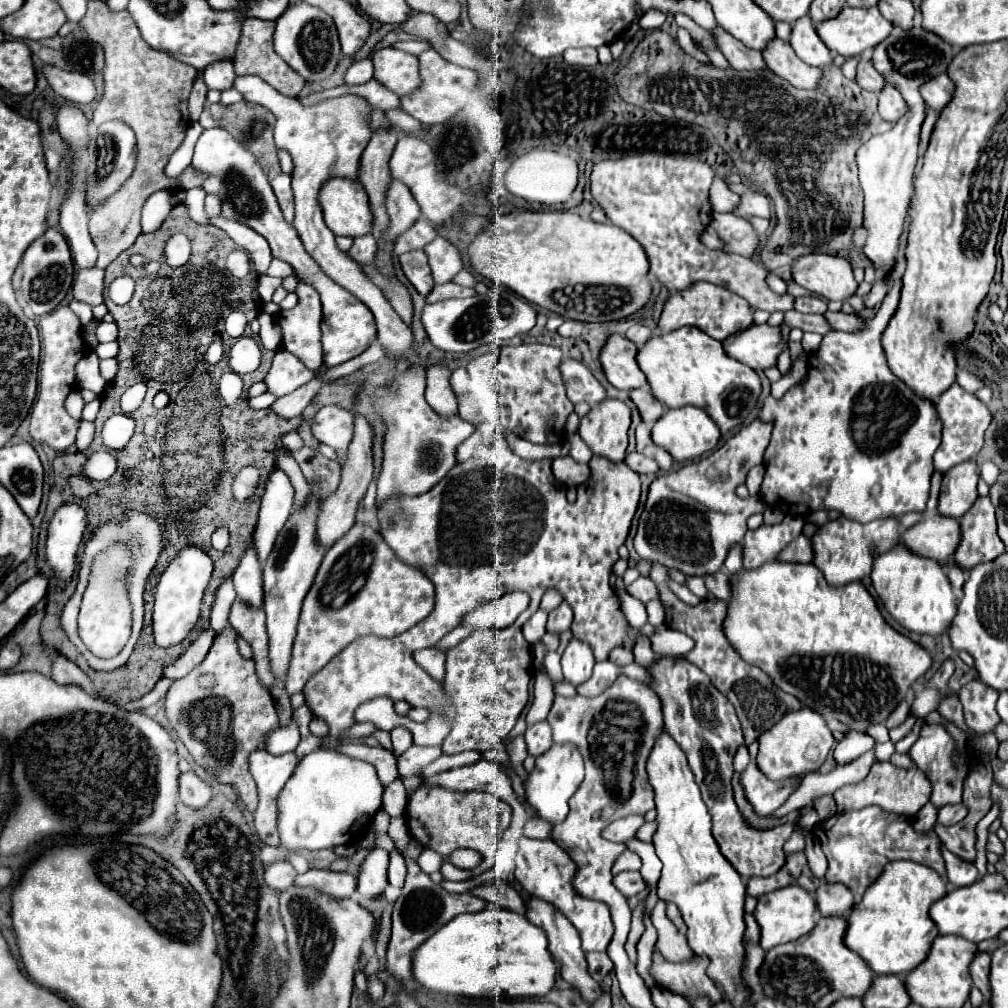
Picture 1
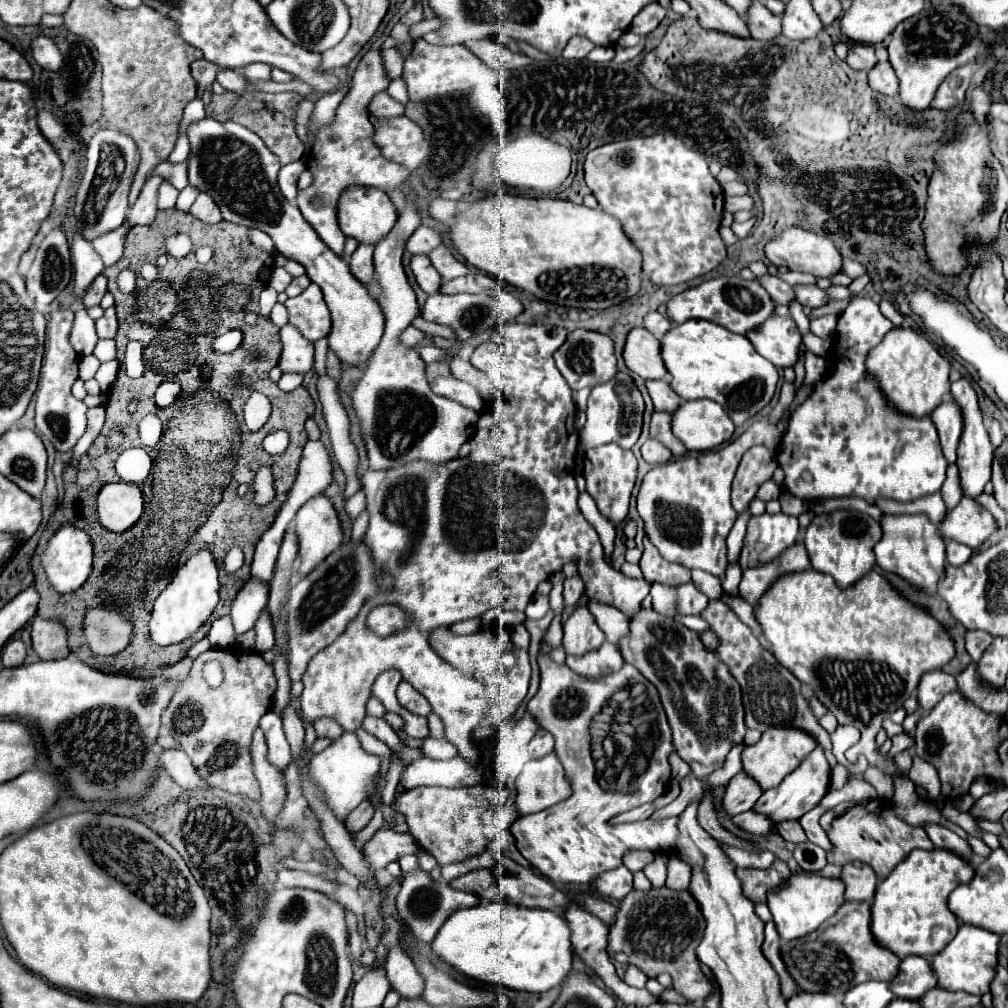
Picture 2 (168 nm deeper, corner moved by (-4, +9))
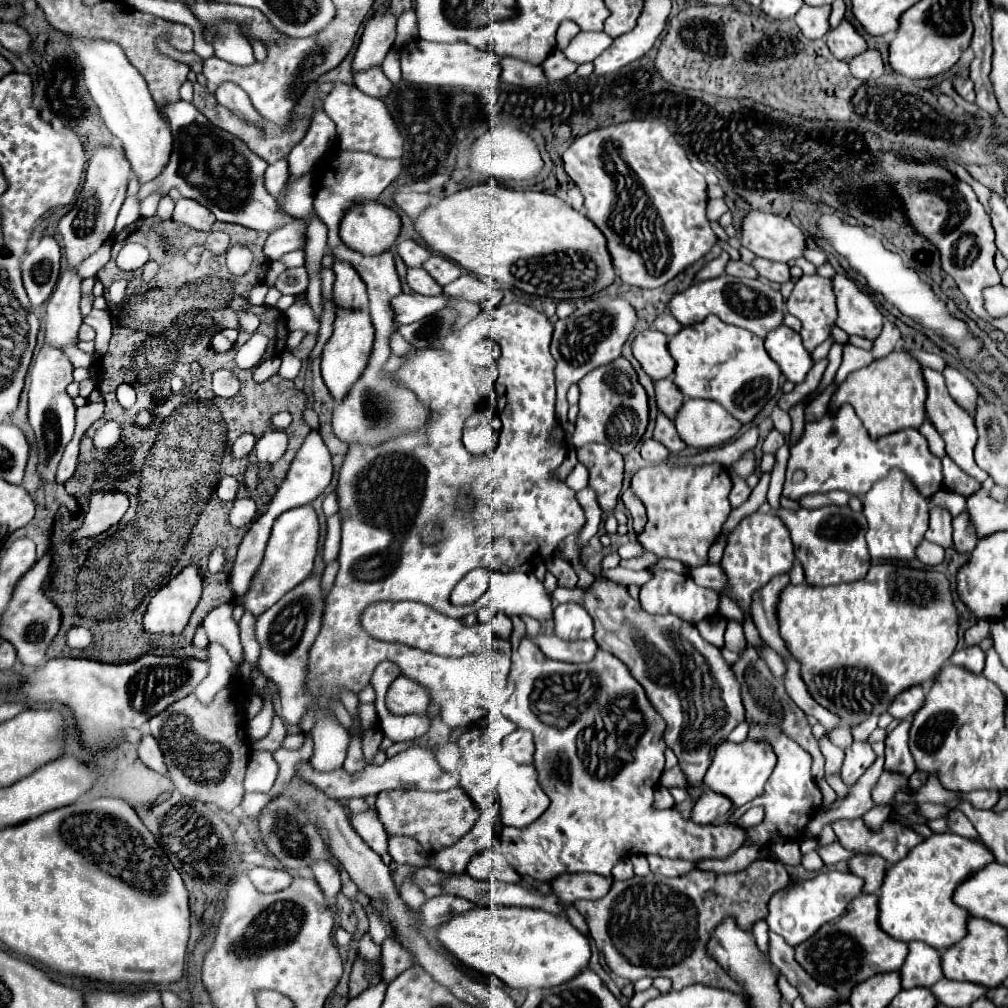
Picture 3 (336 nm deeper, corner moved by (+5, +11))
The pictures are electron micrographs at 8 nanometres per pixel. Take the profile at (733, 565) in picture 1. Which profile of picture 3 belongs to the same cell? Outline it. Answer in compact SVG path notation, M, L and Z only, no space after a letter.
M727 620L727 632L725 632L725 648L739 652L745 646L745 636L743 636L743 626L737 620Z

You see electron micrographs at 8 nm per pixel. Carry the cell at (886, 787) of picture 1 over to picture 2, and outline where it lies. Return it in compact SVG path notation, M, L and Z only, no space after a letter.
M816 570L786 574L760 598L754 612L776 660L800 682L806 682L814 690L814 696L838 718L840 724L852 724L860 730L860 742L846 754L854 754L856 758L864 754L872 766L892 776L896 772L894 758L882 758L876 754L874 738L882 728L882 720L902 708L902 704L916 692L920 676L942 668L954 658L954 638L944 624L938 622L926 608L906 600L884 576L874 570L844 590L840 590L830 576Z

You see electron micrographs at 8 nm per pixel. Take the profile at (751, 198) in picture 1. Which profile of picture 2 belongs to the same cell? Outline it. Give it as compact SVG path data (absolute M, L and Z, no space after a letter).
M744 194L744 196L734 196L734 198L730 198L730 196L726 196L726 200L724 200L724 210L728 210L728 212L738 212L738 210L752 210L752 198L748 196L748 194Z

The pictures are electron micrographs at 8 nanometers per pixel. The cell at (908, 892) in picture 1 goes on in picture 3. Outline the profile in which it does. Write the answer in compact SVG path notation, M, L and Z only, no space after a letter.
M951 832L933 834L931 838L923 840L911 848L901 862L891 864L885 872L879 894L881 930L903 942L919 940L929 946L941 944L933 946L939 948L939 952L957 944L967 932L965 924L969 914L953 904L951 894L963 880L967 880L989 862L993 862L993 854L977 840L967 840Z

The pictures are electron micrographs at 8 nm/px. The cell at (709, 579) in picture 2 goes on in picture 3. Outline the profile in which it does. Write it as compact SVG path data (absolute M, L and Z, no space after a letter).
M720 596L718 608L719 614L721 614L721 616L725 616L725 618L735 618L735 620L743 622L743 614L741 614L739 606L735 606L735 602L731 602L729 598Z

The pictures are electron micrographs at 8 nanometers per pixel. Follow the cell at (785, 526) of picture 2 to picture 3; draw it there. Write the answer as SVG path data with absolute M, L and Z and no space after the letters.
M753 512L745 516L735 530L727 536L725 554L721 560L721 566L725 568L725 574L729 576L729 592L727 596L737 600L739 606L749 610L751 594L765 586L769 578L781 572L789 572L793 564L793 544L789 538L787 526L773 514L761 514Z

